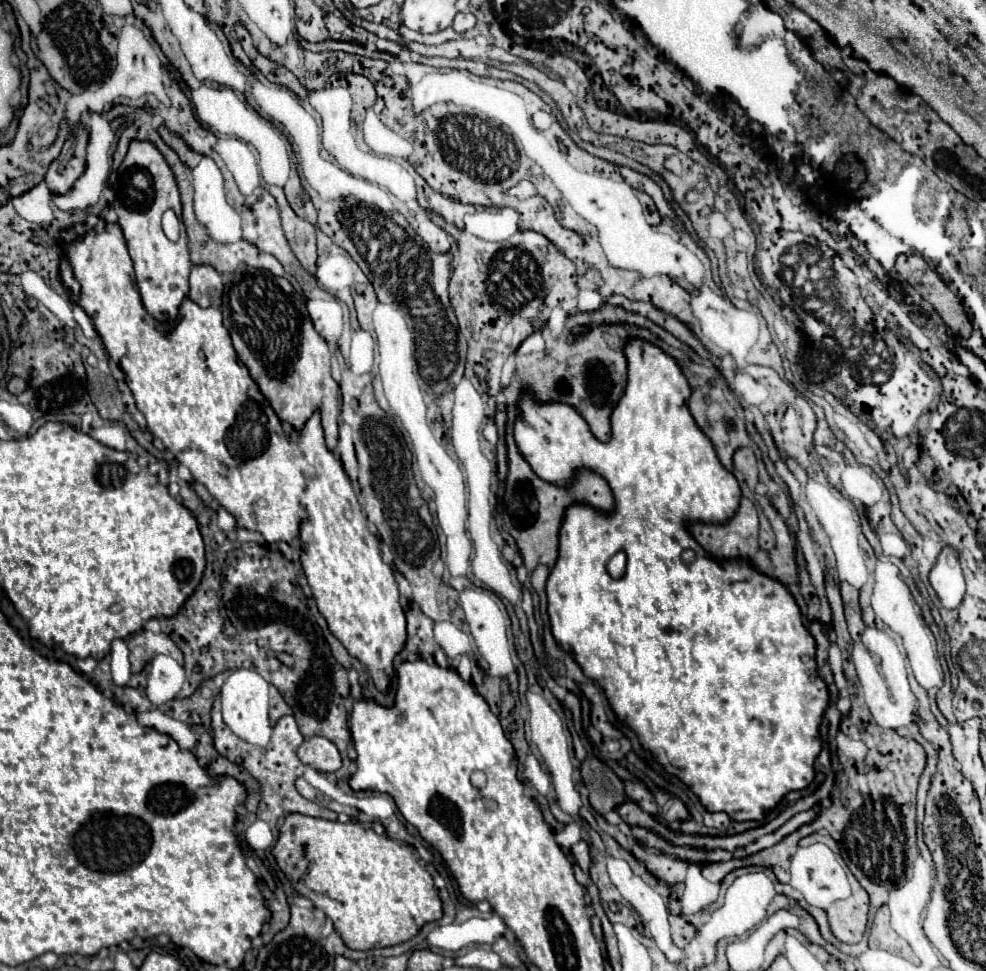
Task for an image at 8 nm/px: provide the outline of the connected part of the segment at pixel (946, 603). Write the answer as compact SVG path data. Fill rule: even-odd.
M944 548L938 556L936 566L930 572L930 584L936 590L944 608L954 610L964 598L964 576L958 562L958 552L954 548Z

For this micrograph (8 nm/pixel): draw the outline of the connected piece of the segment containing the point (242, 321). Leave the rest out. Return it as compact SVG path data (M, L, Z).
M248 270L246 274L236 272L230 276L222 296L222 314L238 358L250 370L252 380L266 396L276 416L296 430L302 430L306 420L314 412L320 412L326 446L334 450L340 416L338 384L330 368L332 352L326 340L316 332L306 310L306 300L288 280L264 270Z

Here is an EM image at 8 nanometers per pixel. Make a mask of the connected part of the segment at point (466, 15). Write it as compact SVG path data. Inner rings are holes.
M464 10L464 12L460 12L460 14L456 14L456 18L454 18L454 30L456 32L466 32L466 30L470 30L470 28L474 28L474 24L476 24L476 18L474 18L474 14L472 12L468 12L468 10Z

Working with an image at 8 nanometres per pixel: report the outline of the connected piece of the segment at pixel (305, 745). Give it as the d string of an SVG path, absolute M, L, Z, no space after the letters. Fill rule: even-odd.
M314 736L302 742L298 748L298 758L302 764L312 766L318 772L336 772L342 766L338 748L322 736Z

